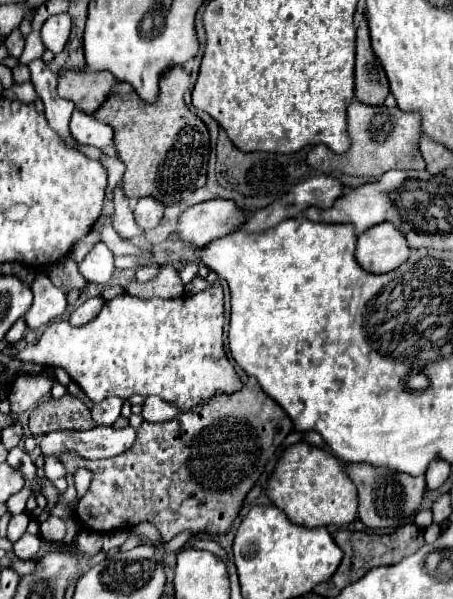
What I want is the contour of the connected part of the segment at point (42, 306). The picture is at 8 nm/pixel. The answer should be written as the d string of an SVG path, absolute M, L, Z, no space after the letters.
M36 278L34 280L34 302L26 312L24 320L30 330L36 330L54 318L62 316L66 310L66 294L56 288L50 278Z

